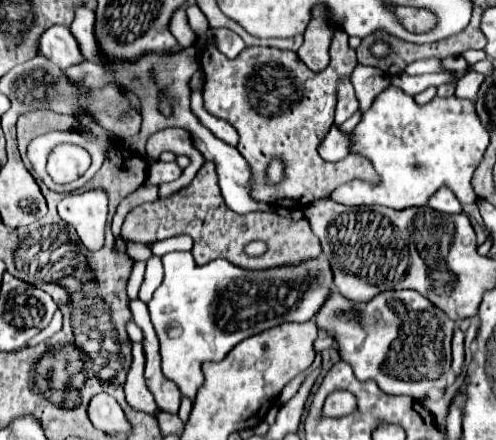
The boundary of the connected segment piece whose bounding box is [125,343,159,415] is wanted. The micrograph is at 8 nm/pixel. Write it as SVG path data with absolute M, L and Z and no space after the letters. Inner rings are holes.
M133 343L133 363L125 381L125 395L133 409L157 415L159 407L145 383L145 351L141 343Z

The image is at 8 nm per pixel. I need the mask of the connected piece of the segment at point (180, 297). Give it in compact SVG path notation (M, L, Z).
M175 251L163 255L163 267L165 277L149 301L149 313L161 341L163 375L191 399L203 383L203 361L221 361L239 341L281 323L313 319L315 311L323 307L333 291L327 259L307 259L297 265L249 271L227 259L215 259L197 267L189 251Z

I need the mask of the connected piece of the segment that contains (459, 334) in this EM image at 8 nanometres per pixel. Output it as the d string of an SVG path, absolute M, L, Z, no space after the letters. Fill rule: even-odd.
M457 329L455 335L453 335L453 371L455 371L455 375L461 373L461 367L463 367L463 361L465 361L463 339L465 339L465 333Z

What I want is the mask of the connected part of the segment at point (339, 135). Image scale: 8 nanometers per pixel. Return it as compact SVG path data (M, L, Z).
M333 125L319 145L319 155L325 161L341 161L351 153L351 133L345 133L339 125Z

